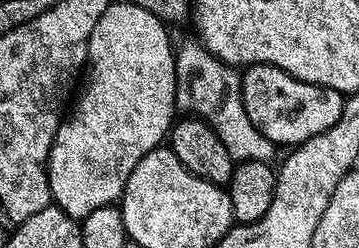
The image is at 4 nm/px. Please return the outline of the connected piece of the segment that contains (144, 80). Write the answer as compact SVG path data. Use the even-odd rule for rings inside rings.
M121 17L118 21L104 21L98 24L97 29L93 32L93 37L89 41L89 60L87 62L87 77L89 73L89 86L85 89L85 94L81 97L81 102L77 105L77 117L70 116L62 124L61 129L57 132L57 138L53 140L53 147L49 152L49 164L47 172L49 174L49 195L54 206L58 205L64 216L79 217L86 219L93 213L100 212L101 209L107 209L116 206L120 202L121 196L125 193L127 183L131 175L146 160L148 153L153 153L161 145L161 140L170 136L174 128L173 113L177 109L177 57L175 49L169 46L169 41L165 38L165 33L160 29L160 24L145 21L132 21L129 17Z

